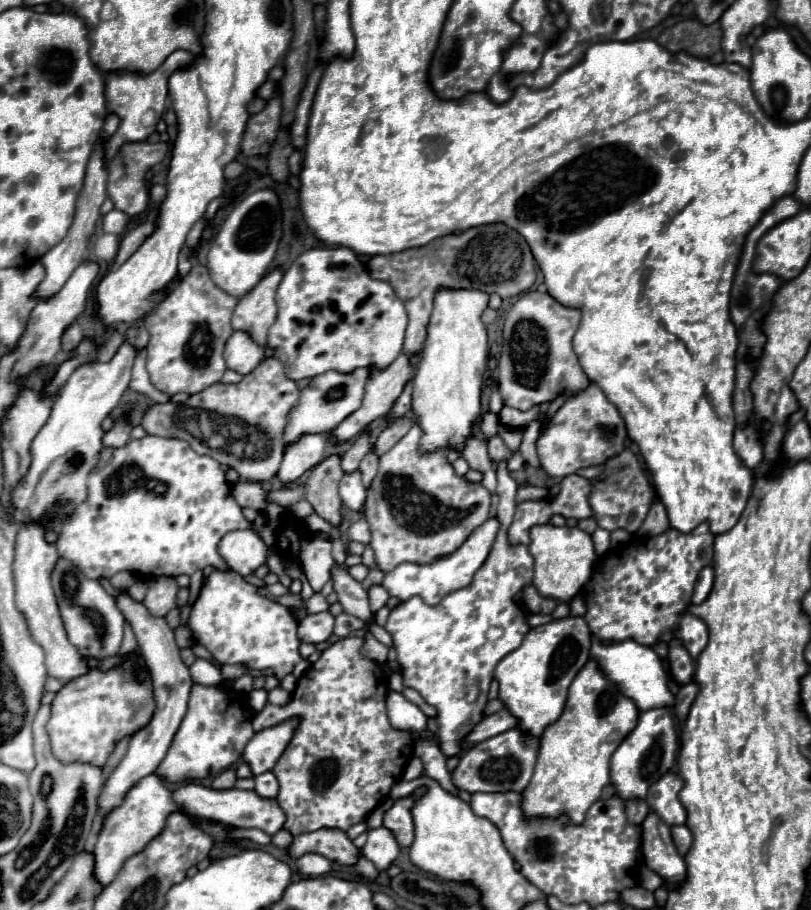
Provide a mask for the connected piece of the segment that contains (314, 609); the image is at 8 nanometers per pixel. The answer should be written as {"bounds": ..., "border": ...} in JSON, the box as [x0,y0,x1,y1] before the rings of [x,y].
{"bounds":[301,592,329,614],"border":[[[315,592],[309,600],[303,600],[301,606],[303,606],[303,610],[305,610],[307,614],[319,614],[319,612],[325,612],[325,610],[329,608],[325,596],[319,594],[319,592]]]}

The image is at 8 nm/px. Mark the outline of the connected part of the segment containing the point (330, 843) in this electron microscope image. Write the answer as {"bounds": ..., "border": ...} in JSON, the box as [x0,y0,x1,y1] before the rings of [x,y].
{"bounds":[289,828,361,866],"border":[[[321,828],[321,830],[309,832],[309,834],[297,836],[297,838],[293,840],[291,848],[289,848],[289,854],[291,854],[293,858],[299,858],[299,856],[303,856],[303,854],[307,854],[307,852],[317,852],[317,854],[329,858],[331,862],[337,862],[337,864],[343,864],[343,866],[353,866],[353,864],[357,864],[357,860],[359,860],[359,856],[361,856],[361,854],[359,854],[359,848],[353,844],[353,840],[351,840],[351,844],[349,844],[347,834],[345,834],[343,830],[333,830],[333,828]]]}

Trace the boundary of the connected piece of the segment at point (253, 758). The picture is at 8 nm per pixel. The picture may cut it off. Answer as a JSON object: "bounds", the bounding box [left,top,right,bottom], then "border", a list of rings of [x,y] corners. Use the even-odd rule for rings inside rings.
{"bounds":[243,716,301,776],"border":[[[293,716],[293,718],[283,720],[277,726],[255,732],[255,736],[249,740],[249,744],[243,752],[243,760],[251,766],[255,776],[273,770],[275,762],[285,752],[291,738],[295,736],[295,730],[299,728],[299,722],[301,720],[297,716]]]}

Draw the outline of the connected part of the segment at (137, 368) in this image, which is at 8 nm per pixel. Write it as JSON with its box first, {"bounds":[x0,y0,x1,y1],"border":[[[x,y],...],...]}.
{"bounds":[129,348,171,402],"border":[[[143,348],[143,350],[139,350],[139,354],[137,354],[137,358],[135,358],[133,378],[131,378],[129,388],[135,390],[135,392],[141,392],[141,394],[147,394],[153,402],[169,402],[171,396],[159,392],[159,390],[149,382],[149,374],[147,374],[147,370],[145,370],[145,358],[147,358],[147,350]]]}

